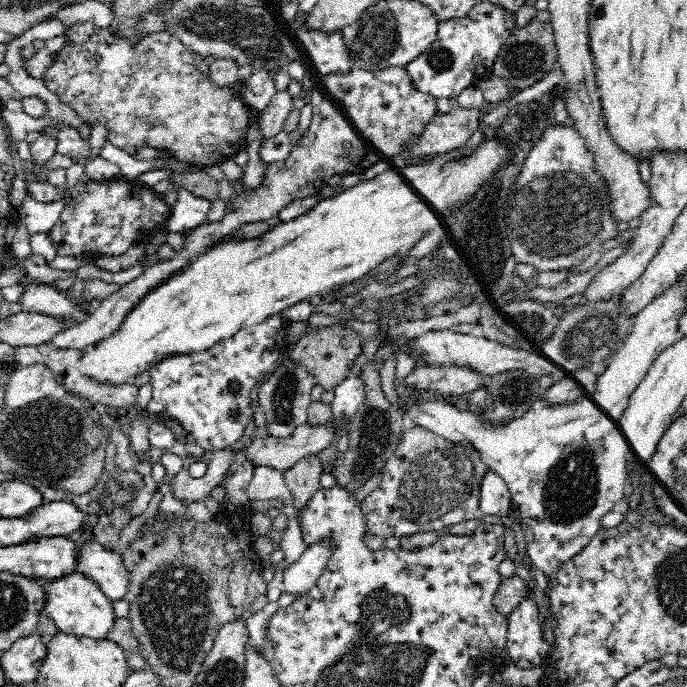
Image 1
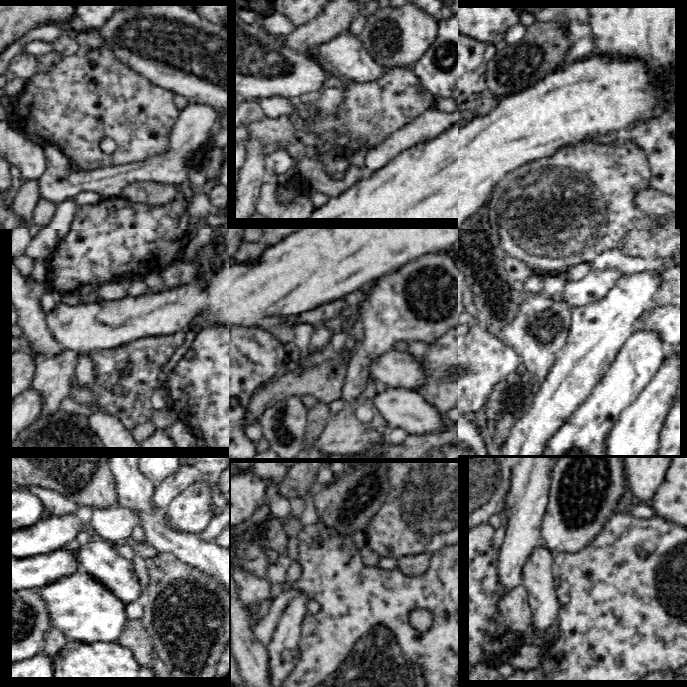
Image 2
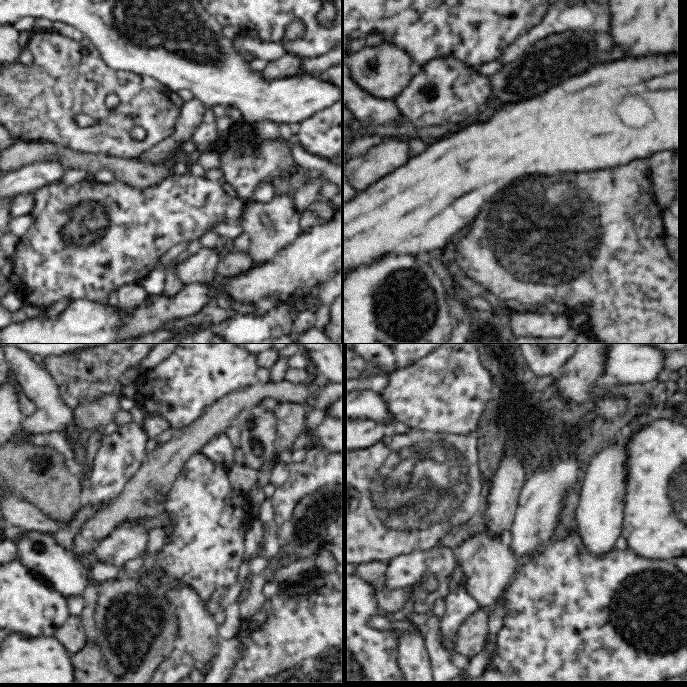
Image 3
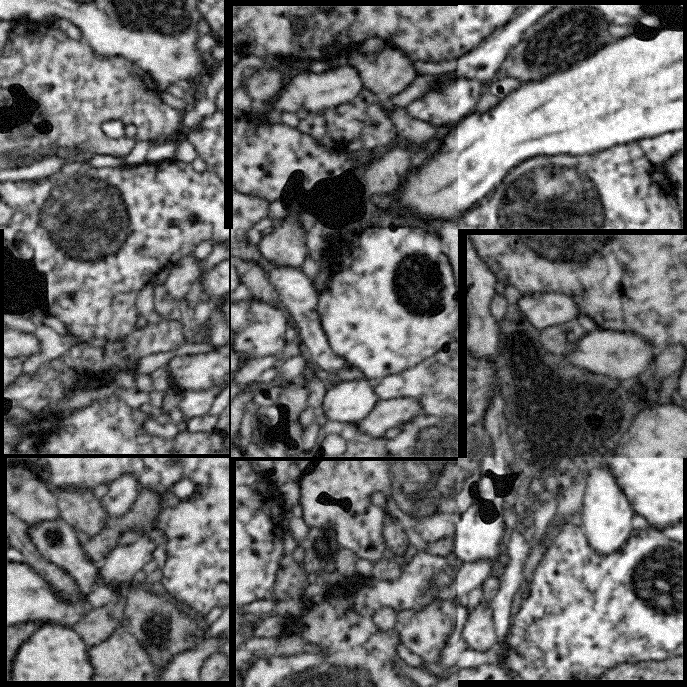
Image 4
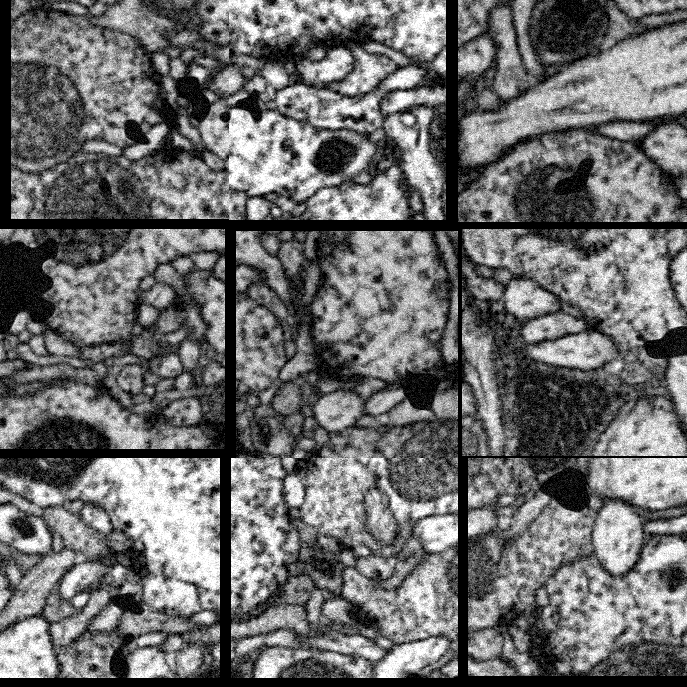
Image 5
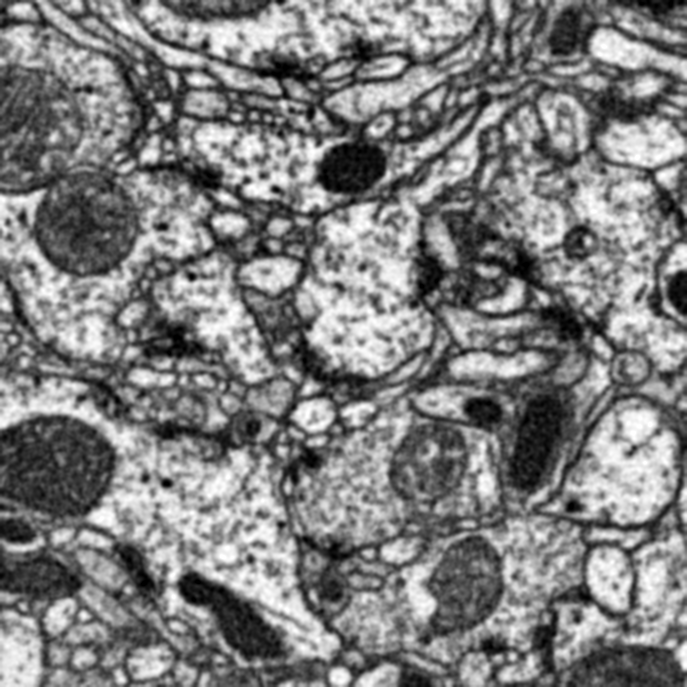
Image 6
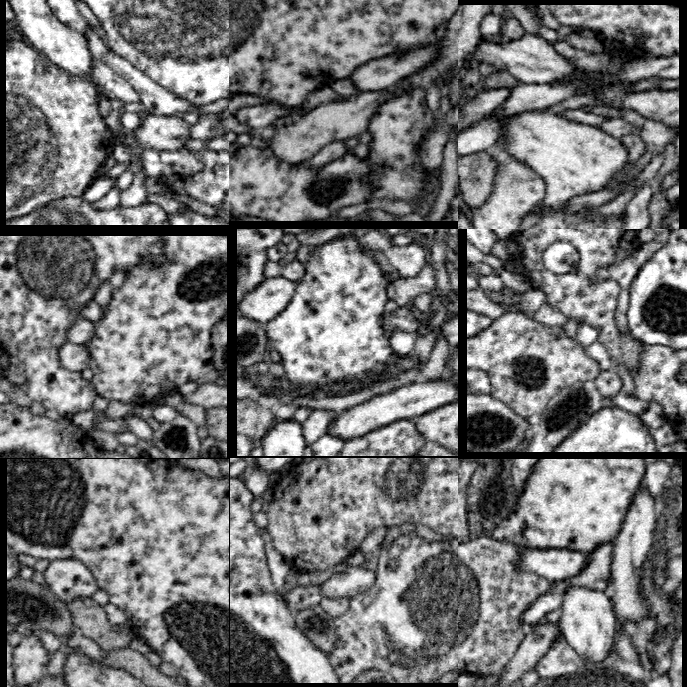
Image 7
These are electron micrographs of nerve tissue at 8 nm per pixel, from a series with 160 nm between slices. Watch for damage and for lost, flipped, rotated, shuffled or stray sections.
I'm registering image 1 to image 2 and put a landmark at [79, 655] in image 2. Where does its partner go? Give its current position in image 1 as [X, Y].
[55, 651]

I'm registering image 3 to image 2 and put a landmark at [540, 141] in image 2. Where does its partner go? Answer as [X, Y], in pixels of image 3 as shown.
[541, 154]

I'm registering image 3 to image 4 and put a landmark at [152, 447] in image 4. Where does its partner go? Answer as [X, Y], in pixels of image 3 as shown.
[132, 452]

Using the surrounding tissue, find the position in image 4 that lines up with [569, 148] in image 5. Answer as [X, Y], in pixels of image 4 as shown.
[566, 160]

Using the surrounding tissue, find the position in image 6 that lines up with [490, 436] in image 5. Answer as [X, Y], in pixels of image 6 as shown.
[486, 438]

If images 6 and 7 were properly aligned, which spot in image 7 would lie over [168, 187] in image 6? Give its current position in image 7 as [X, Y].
[146, 209]

